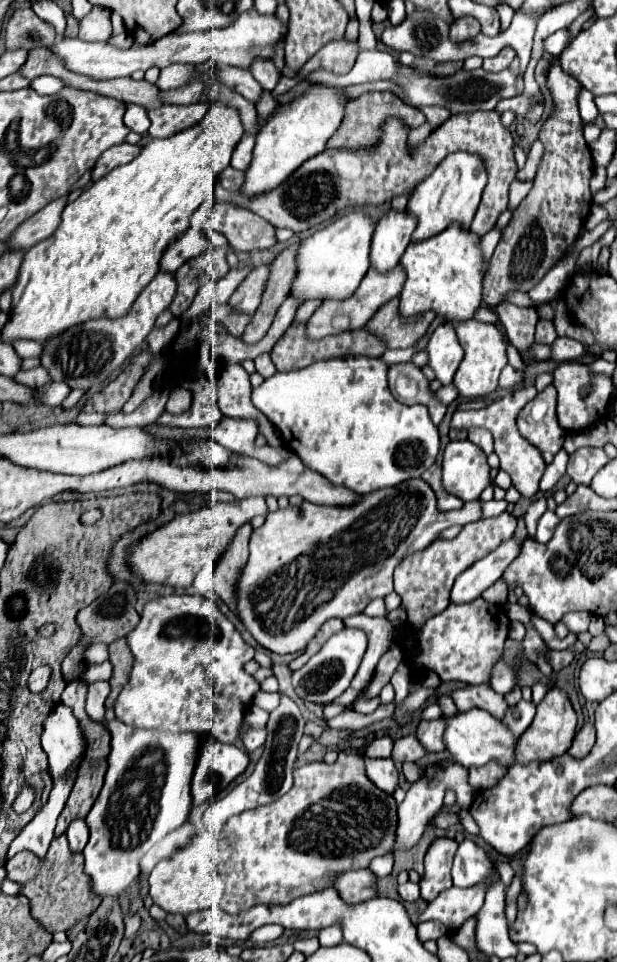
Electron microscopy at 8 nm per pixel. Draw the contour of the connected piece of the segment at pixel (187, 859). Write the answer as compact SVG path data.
M206 833L196 835L188 847L176 851L172 857L162 859L150 873L150 897L168 913L190 915L194 911L204 911L218 907L224 895L224 883L216 875L216 845Z

